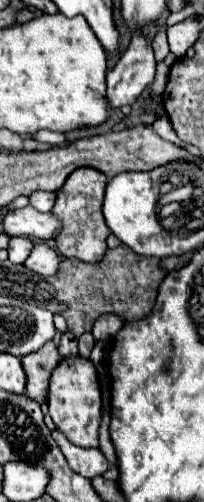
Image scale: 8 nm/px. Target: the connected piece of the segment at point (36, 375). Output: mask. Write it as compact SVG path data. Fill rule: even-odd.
M54 342L44 344L44 348L40 348L40 352L32 352L28 356L22 356L22 368L28 376L28 384L26 384L26 396L38 400L40 404L46 400L48 396L48 378L52 374L52 370L56 368L56 364L62 360L62 356L58 354Z

